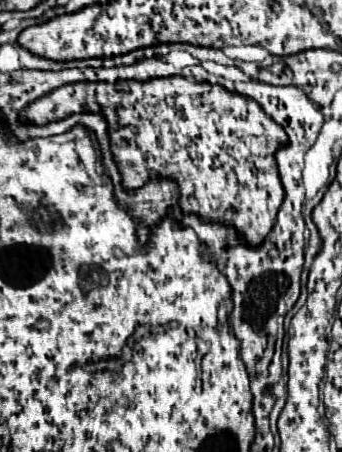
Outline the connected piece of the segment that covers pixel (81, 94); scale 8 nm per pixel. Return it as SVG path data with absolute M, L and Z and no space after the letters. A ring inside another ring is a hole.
M161 77L153 81L119 81L121 87L108 82L80 82L75 85L63 85L49 95L29 103L23 111L23 119L35 125L45 125L49 121L63 119L71 113L93 111L107 117L111 129L111 151L117 159L119 171L123 175L123 185L127 189L141 187L149 177L173 177L179 183L179 207L183 213L197 213L203 219L215 219L221 223L233 223L237 231L245 235L249 243L261 243L271 227L275 225L277 211L281 207L281 199L285 191L281 187L275 151L287 143L287 135L281 125L273 123L265 111L253 101L237 93L229 93L221 85L197 83L195 79L185 77ZM165 115L175 117L171 127L165 127Z

